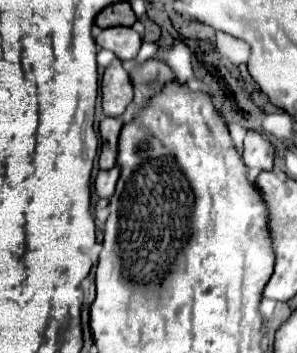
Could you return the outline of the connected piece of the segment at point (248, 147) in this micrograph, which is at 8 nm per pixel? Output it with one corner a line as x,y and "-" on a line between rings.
248,132
244,138
244,164
248,168
272,170
274,146
270,140
258,132

